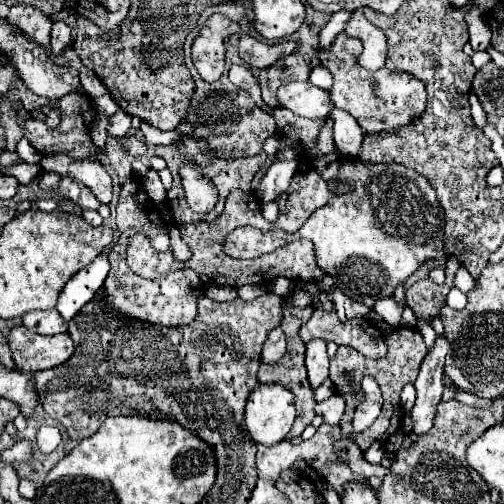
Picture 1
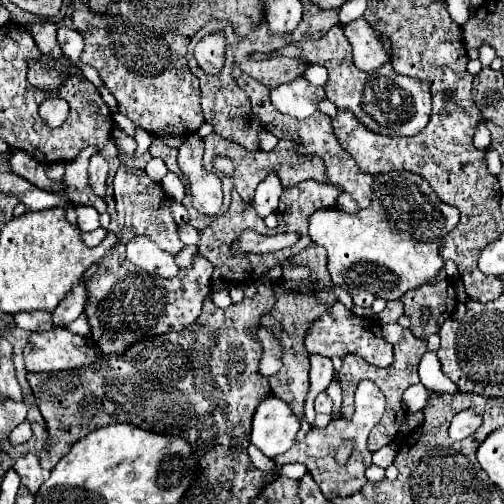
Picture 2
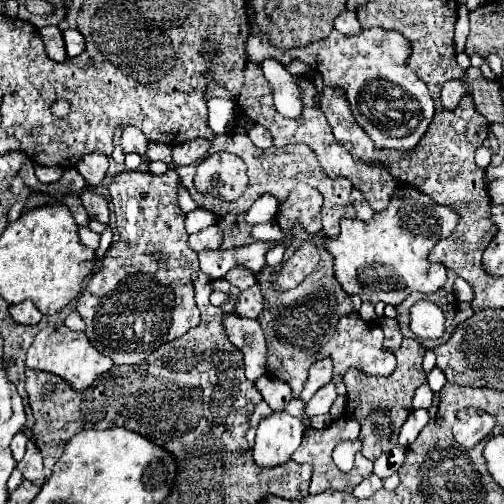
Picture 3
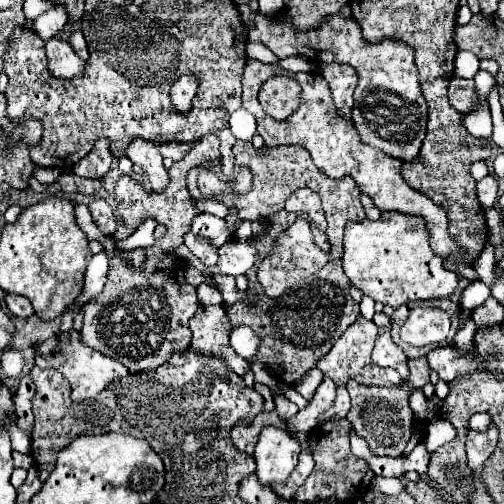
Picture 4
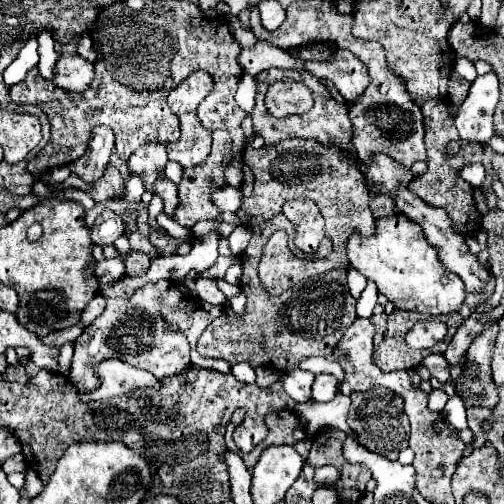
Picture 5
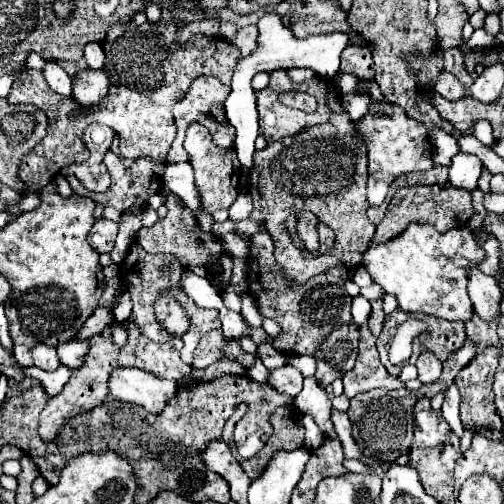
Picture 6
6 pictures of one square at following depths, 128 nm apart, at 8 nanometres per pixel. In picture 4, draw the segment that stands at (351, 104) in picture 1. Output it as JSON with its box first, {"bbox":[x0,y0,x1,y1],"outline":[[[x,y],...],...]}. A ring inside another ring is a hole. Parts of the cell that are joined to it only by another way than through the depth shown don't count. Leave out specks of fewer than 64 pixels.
{"bbox":[238,6,428,160],"outline":[[[238,6],[240,16],[254,16],[254,28],[250,32],[252,42],[266,44],[278,58],[286,56],[308,56],[314,62],[330,64],[350,64],[358,72],[358,88],[354,92],[352,122],[364,144],[380,148],[400,160],[414,160],[422,148],[428,122],[428,106],[420,92],[418,70],[414,66],[414,50],[400,40],[366,42],[362,40],[362,30],[354,18],[328,16],[320,28],[308,32],[296,32],[288,20],[266,18],[254,12],[250,6]]]}

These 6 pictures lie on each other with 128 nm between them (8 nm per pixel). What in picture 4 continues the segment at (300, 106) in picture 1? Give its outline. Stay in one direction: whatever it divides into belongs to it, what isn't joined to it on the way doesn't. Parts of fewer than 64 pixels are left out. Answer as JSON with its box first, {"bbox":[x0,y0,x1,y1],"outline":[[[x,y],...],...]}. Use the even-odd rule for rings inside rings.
{"bbox":[246,42,278,64],"outline":[[[256,42],[246,44],[246,54],[250,58],[258,58],[260,62],[270,62],[270,64],[276,64],[276,60],[278,60],[264,44],[256,44]]]}

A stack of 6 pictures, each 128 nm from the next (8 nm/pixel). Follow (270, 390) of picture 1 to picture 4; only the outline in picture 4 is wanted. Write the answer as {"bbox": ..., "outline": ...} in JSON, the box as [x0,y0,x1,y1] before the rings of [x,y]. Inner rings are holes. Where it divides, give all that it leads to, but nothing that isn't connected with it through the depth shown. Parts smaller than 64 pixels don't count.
{"bbox":[254,426,300,486],"outline":[[[266,426],[260,432],[258,444],[254,448],[256,476],[262,486],[272,486],[276,482],[288,480],[298,464],[300,444],[294,434],[274,426]]]}

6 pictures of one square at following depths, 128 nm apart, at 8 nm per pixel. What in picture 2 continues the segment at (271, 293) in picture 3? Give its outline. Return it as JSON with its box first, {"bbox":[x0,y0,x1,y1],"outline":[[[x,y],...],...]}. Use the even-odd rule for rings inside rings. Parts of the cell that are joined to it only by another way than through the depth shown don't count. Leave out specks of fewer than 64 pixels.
{"bbox":[262,242,338,418],"outline":[[[312,242],[308,248],[304,248],[300,252],[300,256],[304,258],[302,264],[310,268],[310,278],[306,278],[306,280],[286,280],[286,278],[280,278],[280,280],[272,282],[276,304],[262,318],[262,324],[268,330],[272,330],[272,334],[282,344],[282,370],[268,378],[272,394],[278,396],[280,400],[284,400],[298,418],[304,416],[302,406],[304,406],[304,398],[306,398],[308,386],[310,386],[308,384],[310,354],[304,348],[304,332],[308,332],[308,328],[312,328],[312,324],[326,312],[326,308],[332,308],[332,304],[338,302],[332,292],[326,292],[332,286],[332,282],[330,282],[328,268],[326,268],[326,260],[328,258],[326,258],[324,248],[320,248],[318,244]]]}

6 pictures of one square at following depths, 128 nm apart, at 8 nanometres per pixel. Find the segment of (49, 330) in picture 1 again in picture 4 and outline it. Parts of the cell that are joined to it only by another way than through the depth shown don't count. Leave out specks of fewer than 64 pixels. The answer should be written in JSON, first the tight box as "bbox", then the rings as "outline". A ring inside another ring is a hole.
{"bbox":[4,294,34,318],"outline":[[[6,294],[4,302],[6,302],[6,308],[8,308],[14,316],[18,316],[18,318],[30,318],[30,316],[34,314],[30,300],[24,298],[24,296],[18,296],[18,294]]]}

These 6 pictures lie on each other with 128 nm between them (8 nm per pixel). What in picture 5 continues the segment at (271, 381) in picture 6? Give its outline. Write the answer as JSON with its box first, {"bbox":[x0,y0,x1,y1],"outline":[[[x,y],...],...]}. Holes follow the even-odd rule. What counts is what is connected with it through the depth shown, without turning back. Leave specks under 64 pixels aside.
{"bbox":[280,368,314,402],"outline":[[[296,368],[292,372],[282,372],[280,380],[282,380],[286,394],[292,396],[296,402],[306,402],[310,398],[310,388],[314,382],[312,372],[304,372],[304,370]]]}

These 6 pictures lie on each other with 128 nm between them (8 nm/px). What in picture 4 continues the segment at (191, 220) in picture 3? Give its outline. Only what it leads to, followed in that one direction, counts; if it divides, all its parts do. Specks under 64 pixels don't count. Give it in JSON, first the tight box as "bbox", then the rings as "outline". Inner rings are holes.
{"bbox":[192,212,232,248],"outline":[[[202,212],[202,216],[194,218],[192,232],[210,240],[210,244],[216,248],[220,248],[232,240],[232,230],[226,226],[226,220],[212,216],[212,214],[204,214],[204,212]]]}

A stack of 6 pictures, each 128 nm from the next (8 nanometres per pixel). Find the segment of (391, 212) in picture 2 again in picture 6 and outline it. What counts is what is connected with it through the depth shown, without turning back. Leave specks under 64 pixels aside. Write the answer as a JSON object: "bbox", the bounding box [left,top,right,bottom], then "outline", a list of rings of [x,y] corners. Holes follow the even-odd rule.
{"bbox":[362,224,486,322],"outline":[[[410,224],[398,238],[384,244],[370,244],[364,252],[362,266],[386,294],[398,298],[398,304],[408,314],[430,314],[444,320],[468,322],[474,314],[468,296],[468,272],[484,262],[486,254],[476,246],[474,234],[464,228],[452,228],[440,234],[426,224]]]}

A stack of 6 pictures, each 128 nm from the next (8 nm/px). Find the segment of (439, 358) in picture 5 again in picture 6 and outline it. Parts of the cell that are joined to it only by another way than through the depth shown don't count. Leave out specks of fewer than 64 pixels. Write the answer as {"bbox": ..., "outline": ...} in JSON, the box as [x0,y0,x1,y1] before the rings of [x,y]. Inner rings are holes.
{"bbox":[416,352,442,384],"outline":[[[426,352],[418,358],[416,368],[418,368],[418,380],[422,384],[432,384],[442,374],[442,362],[436,360],[432,354],[426,354]]]}

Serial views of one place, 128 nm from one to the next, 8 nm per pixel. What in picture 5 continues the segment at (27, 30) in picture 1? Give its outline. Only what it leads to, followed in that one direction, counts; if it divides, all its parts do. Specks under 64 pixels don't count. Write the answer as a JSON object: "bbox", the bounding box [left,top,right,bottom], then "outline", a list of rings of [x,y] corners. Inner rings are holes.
{"bbox":[54,56,94,92],"outline":[[[60,56],[56,64],[54,84],[68,92],[84,92],[94,78],[94,64],[80,56]]]}

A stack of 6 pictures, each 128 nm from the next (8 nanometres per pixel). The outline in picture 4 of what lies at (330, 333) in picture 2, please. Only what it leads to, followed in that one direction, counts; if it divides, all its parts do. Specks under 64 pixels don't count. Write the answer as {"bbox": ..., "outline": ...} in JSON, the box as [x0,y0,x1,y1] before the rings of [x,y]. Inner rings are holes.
{"bbox":[318,316,402,386],"outline":[[[360,316],[354,324],[348,326],[348,330],[340,336],[340,340],[336,340],[332,350],[318,362],[318,368],[324,370],[324,376],[332,378],[336,386],[346,386],[348,380],[356,380],[362,386],[400,386],[402,378],[394,368],[380,368],[370,360],[376,336],[378,336],[376,324]]]}

